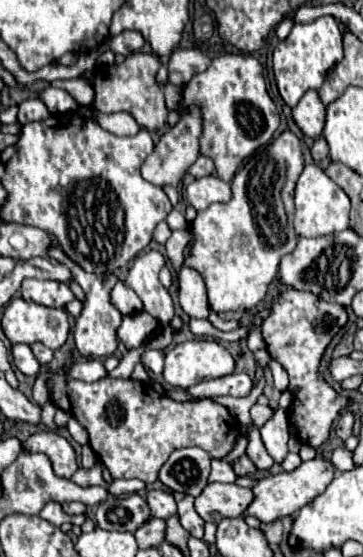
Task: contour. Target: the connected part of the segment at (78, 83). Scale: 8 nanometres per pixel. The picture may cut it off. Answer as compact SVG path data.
M86 78L76 80L54 80L52 86L66 90L80 106L88 106L94 102L94 90L90 88L90 82Z

